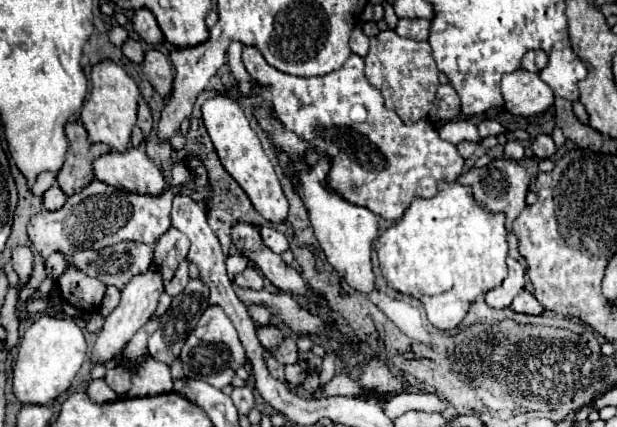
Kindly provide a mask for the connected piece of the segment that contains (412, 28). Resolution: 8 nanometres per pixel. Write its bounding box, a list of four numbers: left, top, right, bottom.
[396,19,430,41]

